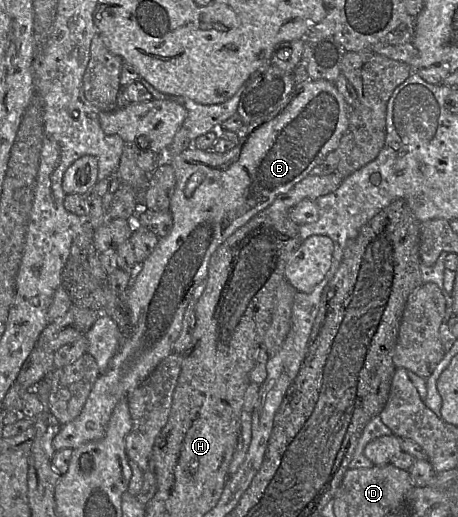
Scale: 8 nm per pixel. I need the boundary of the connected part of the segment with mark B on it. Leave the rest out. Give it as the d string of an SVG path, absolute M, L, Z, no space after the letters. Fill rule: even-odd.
M309 79L296 87L284 109L278 109L245 126L239 132L239 142L232 150L217 153L193 146L177 155L165 155L166 162L171 164L176 177L176 186L170 201L172 229L166 237L159 238L150 256L139 264L137 276L127 291L121 294L129 311L132 330L111 359L107 370L97 378L81 413L63 425L54 436L52 445L56 451L64 448L76 449L86 442L104 437L116 404L140 385L173 352L173 344L182 330L184 313L193 298L194 290L206 280L212 254L237 229L268 208L279 195L285 194L311 174L311 170L328 153L338 148L348 128L350 109L334 83L324 79Z

